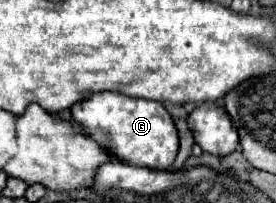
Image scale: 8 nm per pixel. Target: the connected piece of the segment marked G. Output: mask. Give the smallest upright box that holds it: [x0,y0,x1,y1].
[71,92,179,170]

